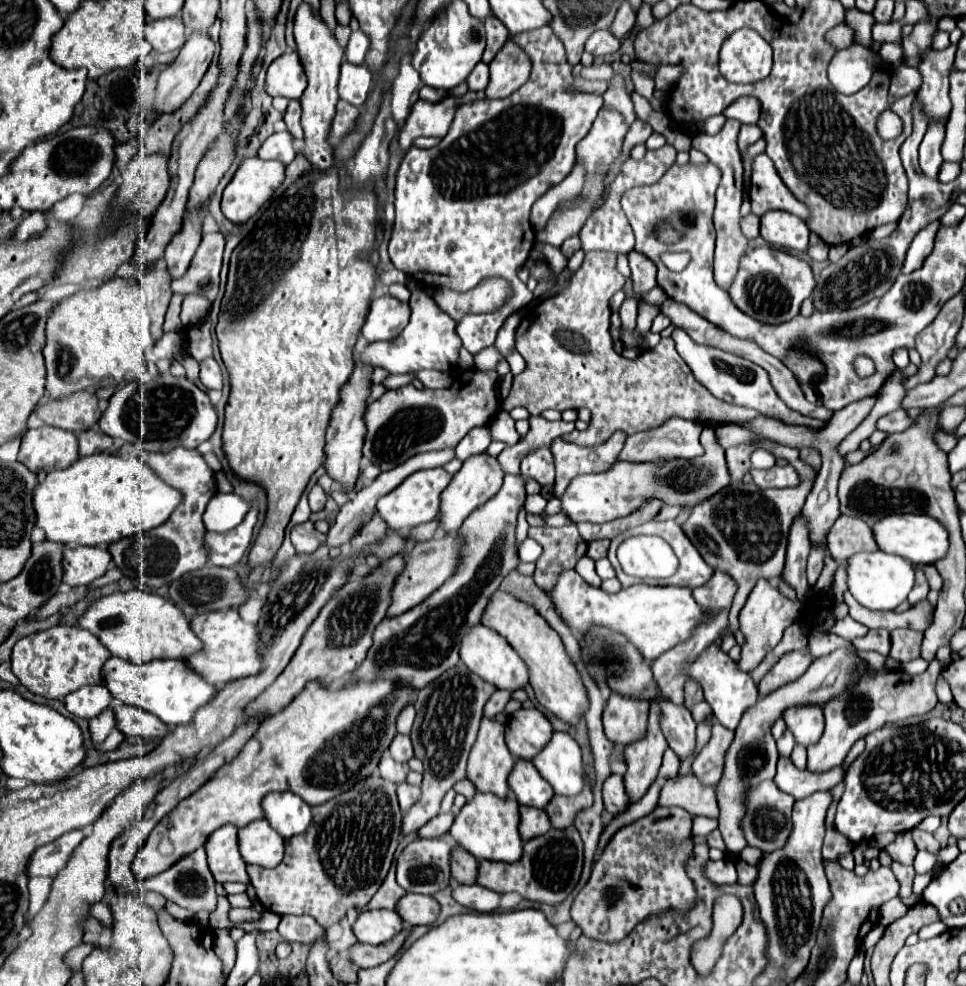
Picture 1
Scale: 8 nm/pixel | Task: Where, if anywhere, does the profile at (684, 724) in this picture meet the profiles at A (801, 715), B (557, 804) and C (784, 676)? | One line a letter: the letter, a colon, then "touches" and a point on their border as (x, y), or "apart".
A: apart
B: apart
C: apart

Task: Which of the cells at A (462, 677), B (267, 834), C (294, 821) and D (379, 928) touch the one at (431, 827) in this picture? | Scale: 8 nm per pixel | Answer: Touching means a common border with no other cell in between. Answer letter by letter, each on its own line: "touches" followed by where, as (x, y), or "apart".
A: touches (429, 820)
B: apart
C: apart
D: apart

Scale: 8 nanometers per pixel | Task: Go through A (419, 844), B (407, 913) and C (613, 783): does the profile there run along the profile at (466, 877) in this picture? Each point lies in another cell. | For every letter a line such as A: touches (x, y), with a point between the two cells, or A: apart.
A: touches (450, 862)
B: apart
C: apart

